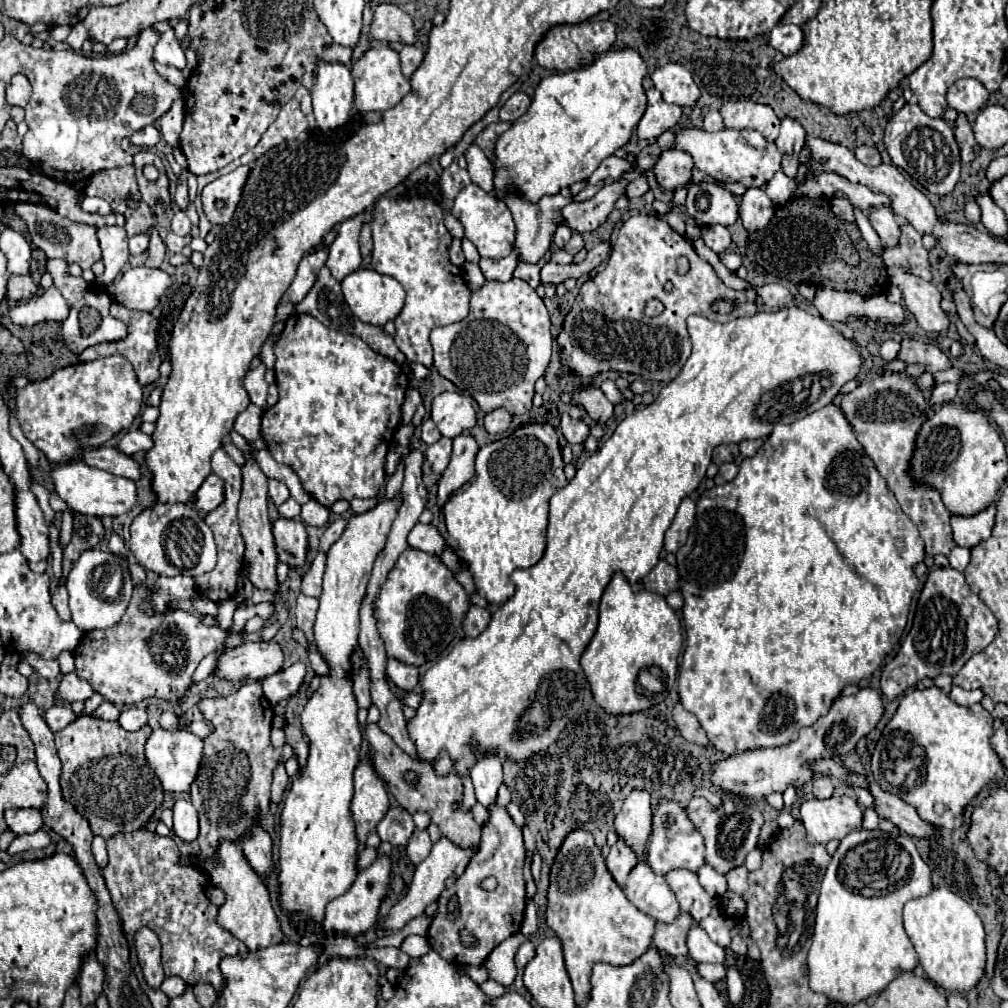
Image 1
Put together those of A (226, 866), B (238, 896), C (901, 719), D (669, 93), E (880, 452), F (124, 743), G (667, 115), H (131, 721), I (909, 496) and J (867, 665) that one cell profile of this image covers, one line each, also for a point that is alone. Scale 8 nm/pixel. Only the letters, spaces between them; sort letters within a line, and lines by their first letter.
A B
C
D
E I
F
G
H
J

